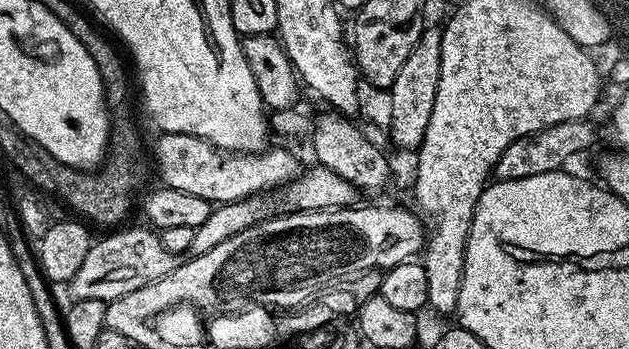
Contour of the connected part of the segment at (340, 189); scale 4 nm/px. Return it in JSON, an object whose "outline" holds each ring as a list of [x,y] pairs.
{"outline":[[[312,164],[308,171],[297,173],[291,182],[285,182],[275,192],[256,194],[252,198],[241,201],[221,203],[217,205],[206,223],[199,226],[194,232],[189,251],[192,254],[205,254],[217,247],[230,236],[245,231],[254,224],[264,222],[267,218],[275,218],[281,212],[295,212],[298,210],[338,210],[357,205],[358,191],[350,185],[338,172],[330,172],[325,166]]]}

